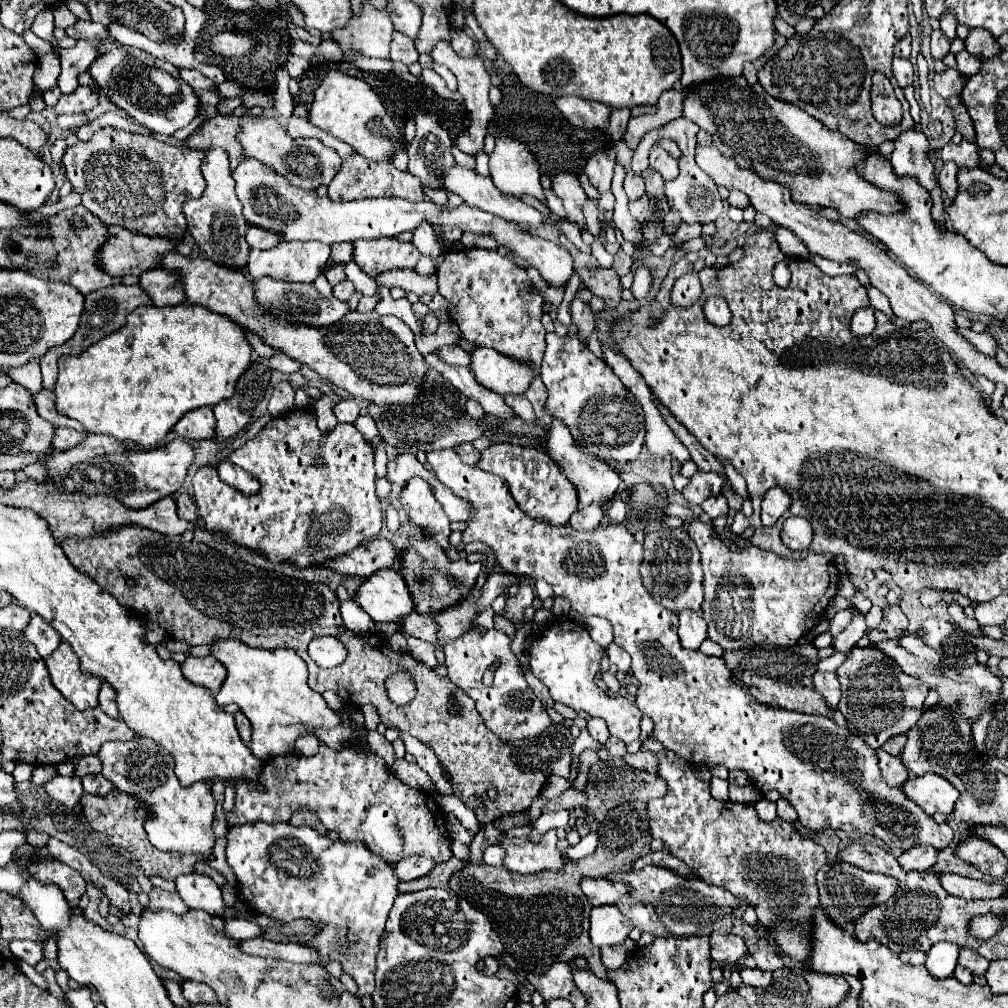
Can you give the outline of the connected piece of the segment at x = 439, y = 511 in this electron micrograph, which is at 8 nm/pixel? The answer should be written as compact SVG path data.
M411 478L401 490L401 502L405 506L411 524L431 534L431 538L443 548L449 548L449 518L441 504L435 500L431 486L423 478Z

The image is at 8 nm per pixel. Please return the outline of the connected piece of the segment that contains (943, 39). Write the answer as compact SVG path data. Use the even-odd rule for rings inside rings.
M933 30L933 34L931 34L931 54L933 54L933 58L943 58L949 52L949 44L951 44L951 40L947 36L943 36L941 30Z

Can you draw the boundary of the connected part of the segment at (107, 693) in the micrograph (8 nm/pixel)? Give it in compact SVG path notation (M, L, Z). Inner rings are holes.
M103 682L101 692L99 692L99 708L109 714L111 718L119 718L119 710L117 710L117 692L115 688L111 688L111 684Z

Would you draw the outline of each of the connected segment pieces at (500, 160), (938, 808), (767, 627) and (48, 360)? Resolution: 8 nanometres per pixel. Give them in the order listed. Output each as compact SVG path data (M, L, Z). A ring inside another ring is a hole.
M499 136L493 154L489 156L493 184L509 196L533 196L547 204L541 174L533 154L515 138Z
M927 772L923 776L911 776L907 782L901 786L905 796L913 800L921 810L925 810L929 816L941 812L949 814L953 812L953 806L959 798L957 788L947 782L943 776L935 772Z
M701 520L689 522L689 534L695 540L701 552L703 564L703 586L705 586L705 602L701 606L701 616L707 622L707 638L717 642L725 652L735 652L747 646L759 644L775 644L775 646L793 646L801 636L805 636L815 624L817 616L823 614L827 602L835 596L835 586L831 576L837 578L837 570L831 560L825 556L807 556L805 560L785 560L757 546L743 548L743 552L733 552L727 544L711 532L707 524Z
M115 284L115 286L107 286L103 290L95 290L91 294L85 296L85 310L81 316L81 326L79 330L73 334L71 340L67 340L61 346L49 348L47 354L41 358L41 374L43 374L43 386L45 388L53 388L55 380L57 380L57 358L61 354L79 354L83 350L87 350L91 344L99 342L101 338L105 338L107 334L119 330L125 324L125 316L129 312L133 312L139 306L151 306L149 296L139 288L139 286L123 286L123 284Z

